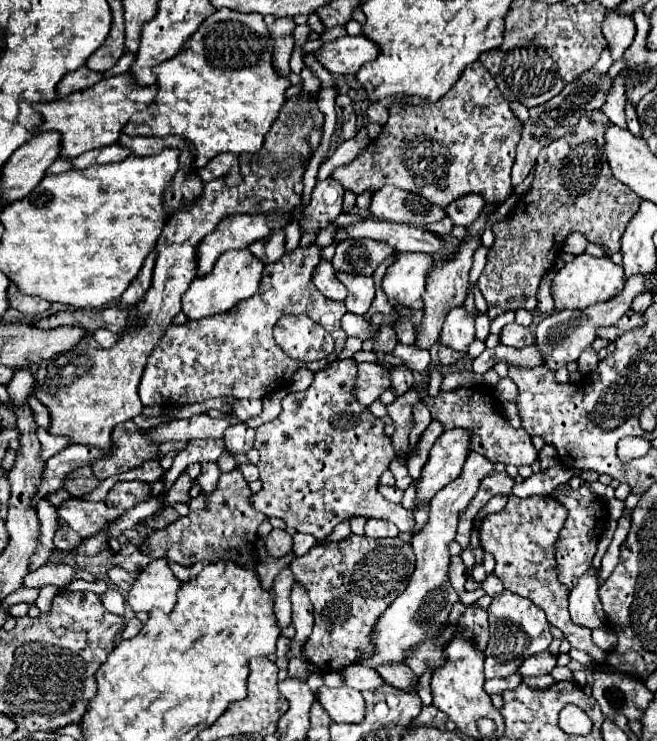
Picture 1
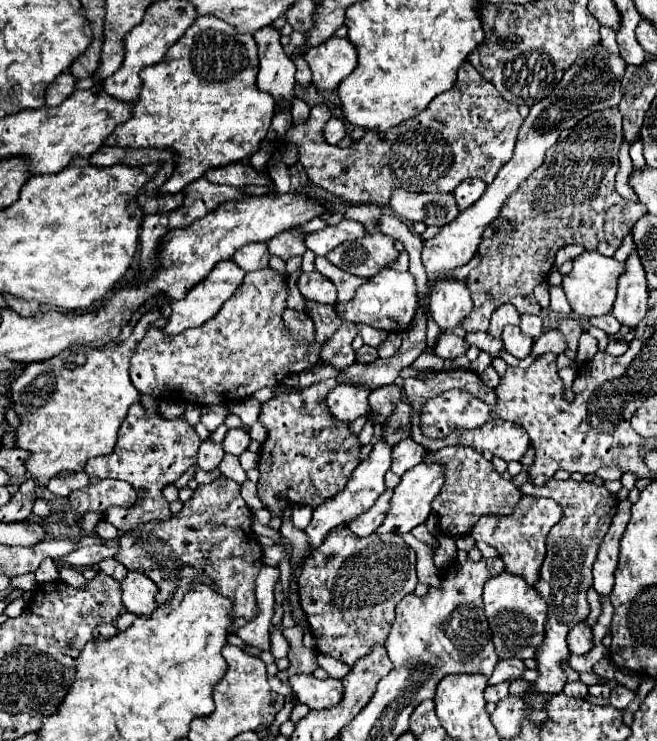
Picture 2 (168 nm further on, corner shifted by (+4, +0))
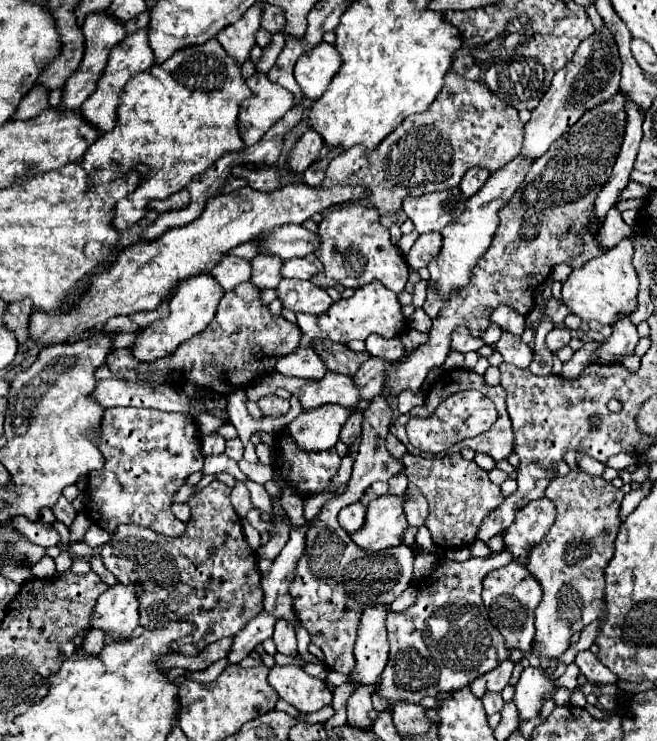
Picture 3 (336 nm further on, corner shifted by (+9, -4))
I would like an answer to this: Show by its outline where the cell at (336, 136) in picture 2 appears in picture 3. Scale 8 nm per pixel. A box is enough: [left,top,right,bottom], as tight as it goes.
[289,132,323,173]

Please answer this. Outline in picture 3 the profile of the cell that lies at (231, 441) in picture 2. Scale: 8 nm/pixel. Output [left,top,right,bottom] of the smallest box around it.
[224,437,244,461]

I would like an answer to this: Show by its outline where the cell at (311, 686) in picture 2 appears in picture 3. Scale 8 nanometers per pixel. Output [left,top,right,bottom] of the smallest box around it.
[268,665,332,713]

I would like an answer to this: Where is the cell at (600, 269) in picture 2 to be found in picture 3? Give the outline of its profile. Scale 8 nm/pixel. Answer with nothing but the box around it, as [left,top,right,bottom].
[562,239,638,325]

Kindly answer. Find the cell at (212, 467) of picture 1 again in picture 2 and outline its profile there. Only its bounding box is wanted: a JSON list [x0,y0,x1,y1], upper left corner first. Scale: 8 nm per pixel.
[197,439,225,471]

